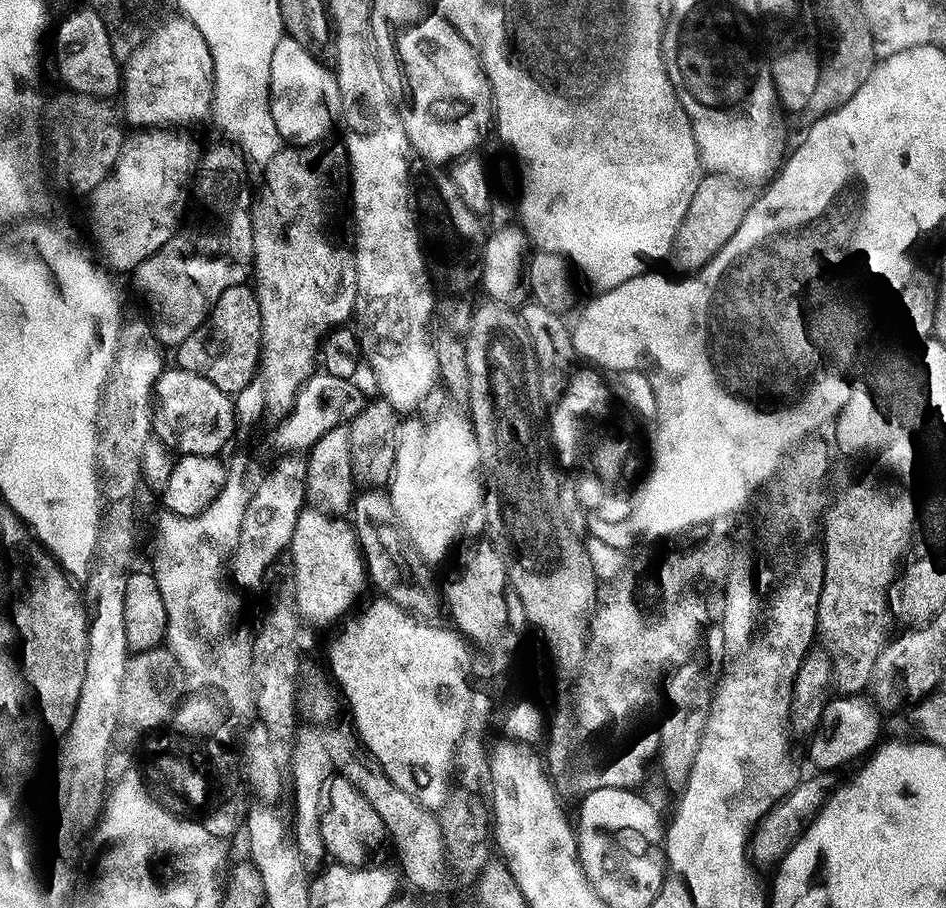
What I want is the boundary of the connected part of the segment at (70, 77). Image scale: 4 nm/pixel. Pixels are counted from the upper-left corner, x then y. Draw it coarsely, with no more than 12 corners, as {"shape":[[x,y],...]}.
{"shape":[[74,7],[54,36],[73,92],[119,93],[122,68],[105,23]]}

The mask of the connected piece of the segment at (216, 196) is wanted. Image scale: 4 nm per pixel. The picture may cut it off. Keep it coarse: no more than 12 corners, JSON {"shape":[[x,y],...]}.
{"shape":[[243,152],[203,153],[186,223],[134,269],[168,324],[253,275]]}

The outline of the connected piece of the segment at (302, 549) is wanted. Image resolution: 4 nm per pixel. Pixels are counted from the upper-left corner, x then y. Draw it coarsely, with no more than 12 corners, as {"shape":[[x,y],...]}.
{"shape":[[303,507],[291,554],[305,625],[343,621],[369,583],[351,523]]}

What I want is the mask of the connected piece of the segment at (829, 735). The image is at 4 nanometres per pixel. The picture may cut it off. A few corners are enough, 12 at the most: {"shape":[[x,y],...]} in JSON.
{"shape":[[836,694],[807,741],[821,773],[867,757],[885,713],[868,694]]}

